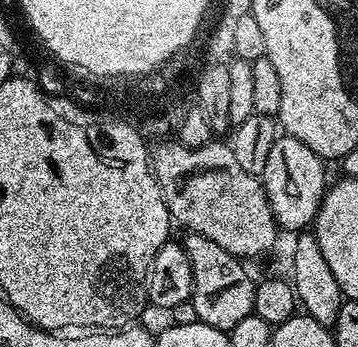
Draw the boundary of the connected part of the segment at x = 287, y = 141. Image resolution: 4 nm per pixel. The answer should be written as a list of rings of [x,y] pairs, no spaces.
[[[287,135],[277,136],[274,147],[270,147],[270,155],[266,158],[266,171],[262,174],[264,190],[268,196],[270,207],[274,211],[274,219],[281,230],[296,229],[304,231],[309,228],[316,220],[316,213],[320,209],[320,204],[326,192],[326,180],[324,181],[325,162],[315,154],[310,147],[298,139]]]

